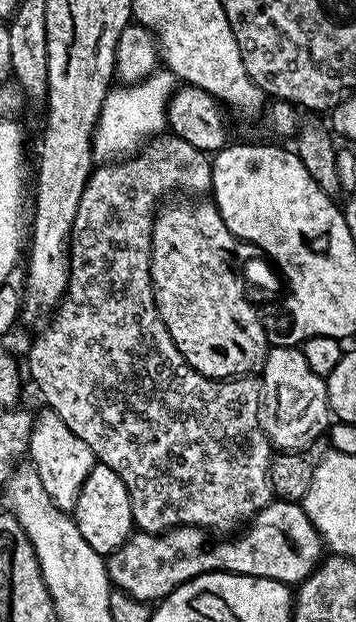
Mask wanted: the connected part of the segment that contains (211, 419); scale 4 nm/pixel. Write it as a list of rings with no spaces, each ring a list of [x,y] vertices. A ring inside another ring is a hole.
[[[172,132],[154,137],[136,156],[125,156],[120,160],[109,160],[98,165],[89,175],[89,183],[83,188],[83,200],[79,200],[79,212],[75,212],[75,224],[69,233],[69,286],[65,290],[64,298],[44,323],[45,331],[34,340],[33,347],[29,350],[27,374],[28,377],[29,374],[33,377],[38,392],[45,397],[44,405],[54,410],[59,420],[63,420],[63,424],[67,424],[67,428],[71,428],[71,432],[75,432],[75,436],[79,436],[79,440],[83,440],[83,444],[91,448],[94,459],[100,465],[111,468],[121,477],[131,500],[134,527],[146,534],[163,534],[166,530],[175,529],[176,526],[199,526],[209,532],[233,529],[236,531],[252,522],[257,512],[275,498],[273,485],[269,479],[271,443],[261,426],[260,381],[253,376],[218,380],[203,376],[198,370],[191,368],[191,364],[183,360],[179,348],[175,348],[171,332],[167,332],[163,320],[157,315],[157,302],[153,298],[149,261],[153,247],[153,220],[158,209],[157,201],[160,200],[161,194],[175,189],[176,186],[209,188],[212,185],[213,163],[210,155],[192,144],[187,144],[187,140],[176,138]]]

